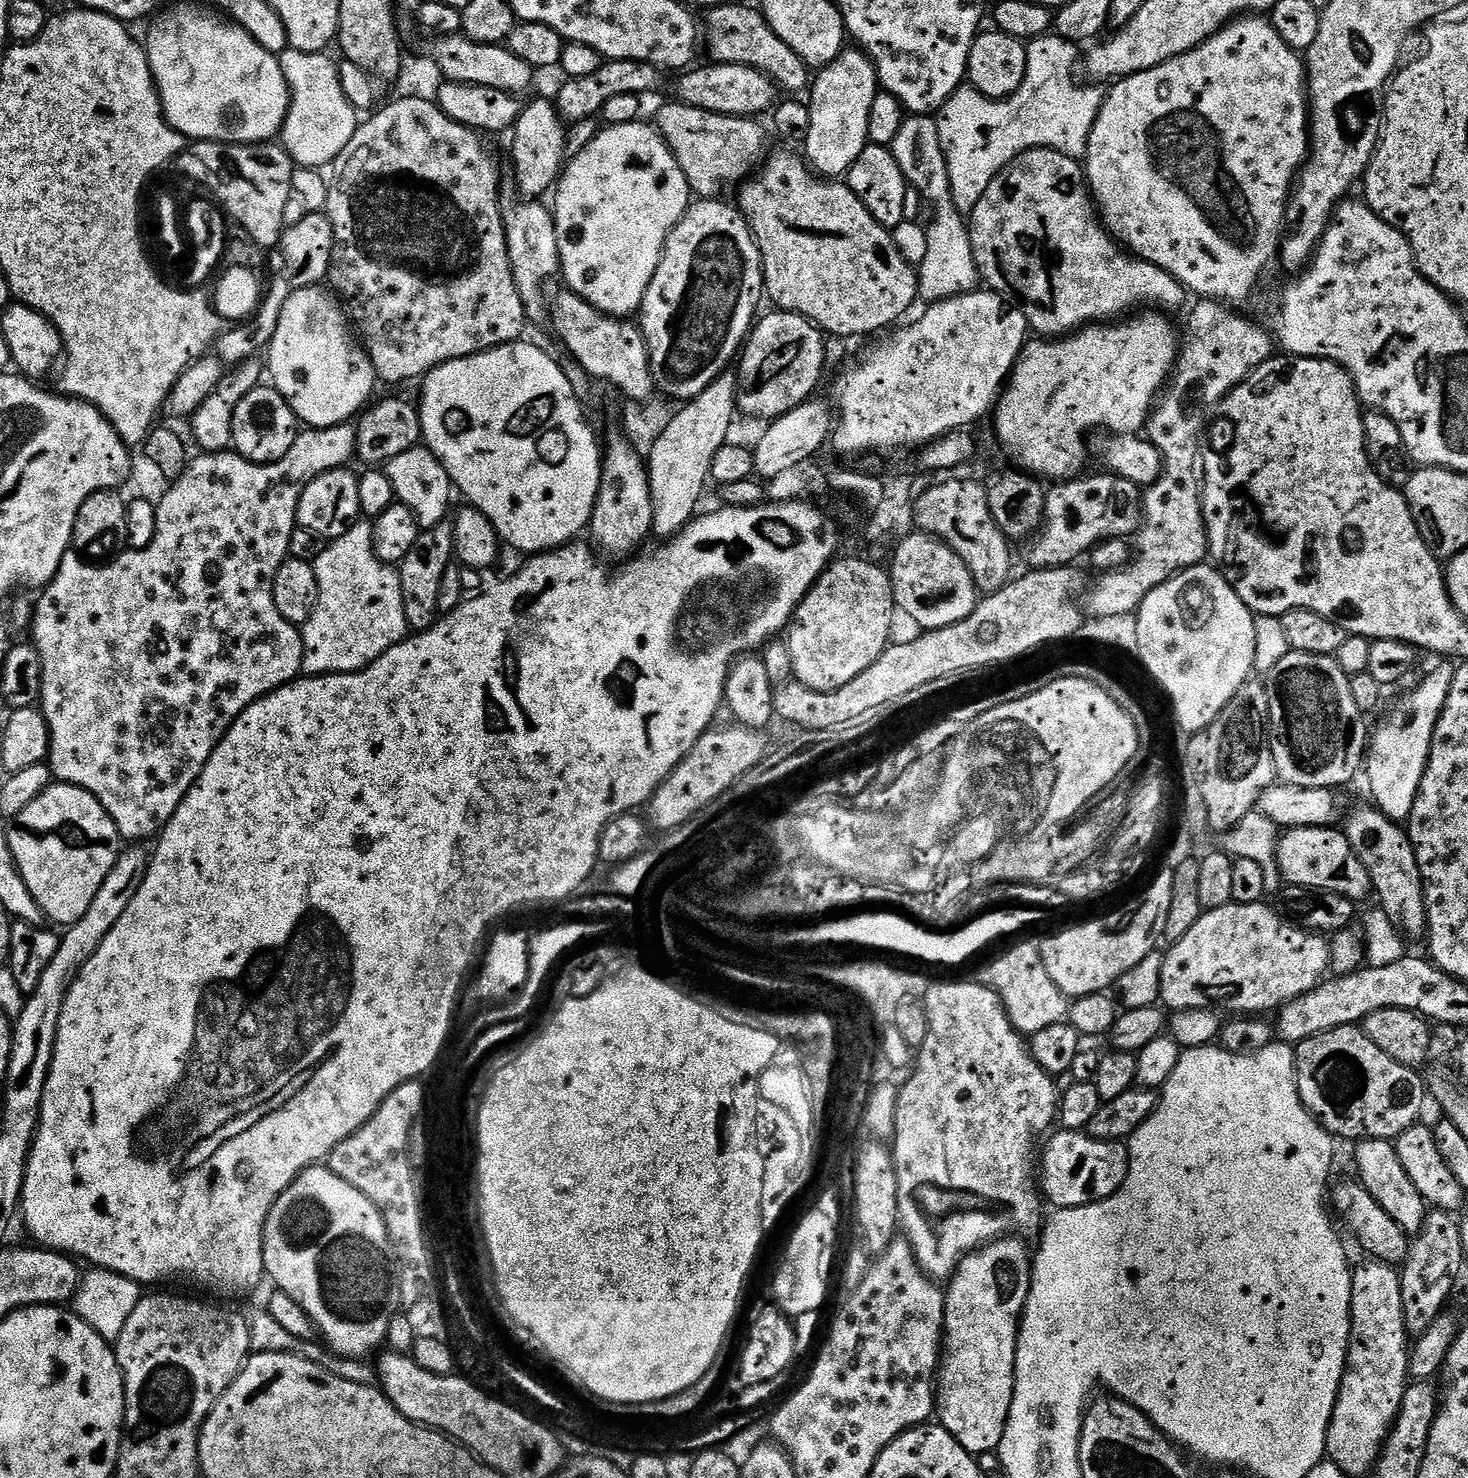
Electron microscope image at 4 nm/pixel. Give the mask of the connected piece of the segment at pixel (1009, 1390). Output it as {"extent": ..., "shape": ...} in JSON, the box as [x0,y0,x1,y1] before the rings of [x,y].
{"extent":[934,1234,1034,1458],"shape":[[[1012,1234],[989,1239],[959,1257],[944,1292],[942,1363],[934,1412],[940,1427],[977,1458],[999,1449],[1014,1398],[1016,1339],[1034,1263],[1030,1248],[1028,1252],[1027,1246],[1015,1238],[1020,1239]]]}

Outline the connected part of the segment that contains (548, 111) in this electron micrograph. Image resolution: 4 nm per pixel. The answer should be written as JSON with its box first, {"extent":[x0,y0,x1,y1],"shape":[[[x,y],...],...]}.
{"extent":[512,98,567,200],"shape":[[[538,98],[523,109],[514,125],[512,156],[516,168],[516,185],[522,196],[530,200],[539,199],[547,189],[555,185],[566,156],[567,129],[563,117],[550,107],[551,101]]]}

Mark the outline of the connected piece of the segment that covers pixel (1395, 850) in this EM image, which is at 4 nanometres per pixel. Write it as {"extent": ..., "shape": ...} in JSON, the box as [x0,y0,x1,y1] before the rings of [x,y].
{"extent":[1342,806,1428,933],"shape":[[[1375,806],[1354,809],[1345,818],[1342,831],[1354,854],[1369,871],[1373,889],[1380,891],[1379,903],[1397,929],[1405,933],[1412,928],[1427,929],[1428,915],[1424,912],[1424,890],[1420,882],[1418,858],[1407,831]]]}

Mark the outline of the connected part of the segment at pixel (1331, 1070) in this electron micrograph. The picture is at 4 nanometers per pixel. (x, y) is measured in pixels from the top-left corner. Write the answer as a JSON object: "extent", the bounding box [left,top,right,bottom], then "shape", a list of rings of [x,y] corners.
{"extent":[1295,1024,1426,1142],"shape":[[[1347,1024],[1329,1032],[1318,1034],[1314,1038],[1306,1038],[1295,1045],[1296,1085],[1302,1102],[1314,1119],[1333,1136],[1351,1142],[1361,1140],[1391,1140],[1401,1136],[1406,1129],[1421,1119],[1420,1111],[1426,1100],[1426,1080],[1415,1068],[1402,1066],[1402,1062],[1394,1062],[1390,1054],[1378,1050],[1374,1042],[1365,1034],[1363,1027]]]}

